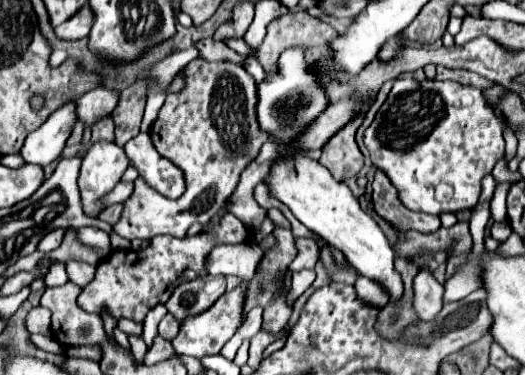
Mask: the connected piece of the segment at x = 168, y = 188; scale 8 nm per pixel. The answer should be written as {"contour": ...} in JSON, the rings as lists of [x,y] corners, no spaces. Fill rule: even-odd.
{"contour":[[[138,133],[124,145],[124,151],[130,159],[130,165],[168,199],[178,199],[184,193],[184,175],[182,171],[164,159],[154,147],[148,133]]]}

